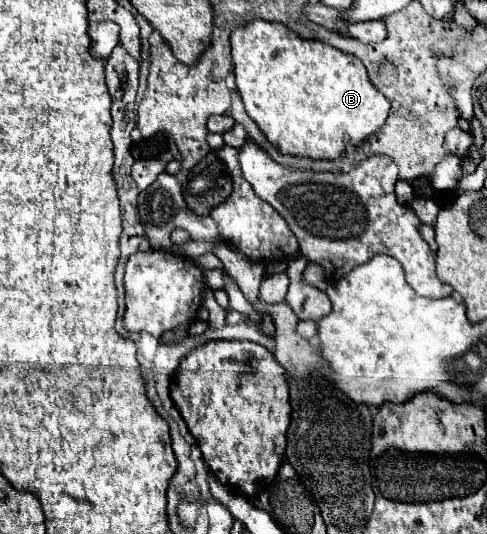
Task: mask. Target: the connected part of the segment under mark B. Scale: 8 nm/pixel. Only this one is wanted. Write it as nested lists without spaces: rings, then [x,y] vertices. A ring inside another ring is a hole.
[[[266,21],[236,29],[230,43],[246,113],[282,155],[334,161],[348,145],[362,145],[384,127],[390,103],[372,85],[360,59],[318,41],[304,41],[284,25]]]

